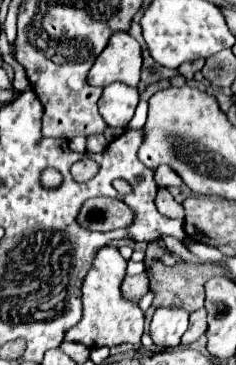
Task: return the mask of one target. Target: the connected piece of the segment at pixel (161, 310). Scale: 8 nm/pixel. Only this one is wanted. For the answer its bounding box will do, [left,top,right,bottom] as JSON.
[150,307,188,347]

